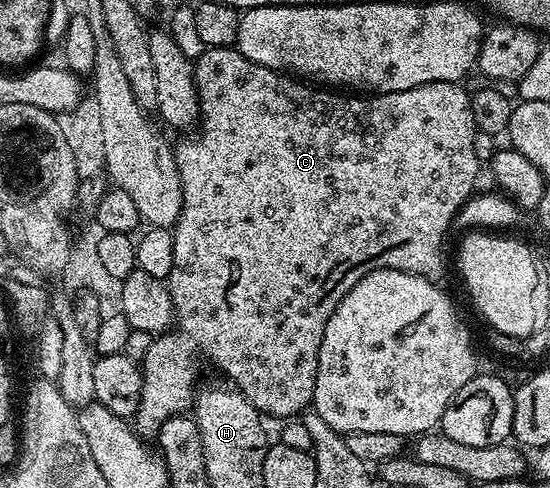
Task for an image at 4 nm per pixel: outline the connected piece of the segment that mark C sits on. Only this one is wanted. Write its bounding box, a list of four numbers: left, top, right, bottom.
[132,47,480,437]

